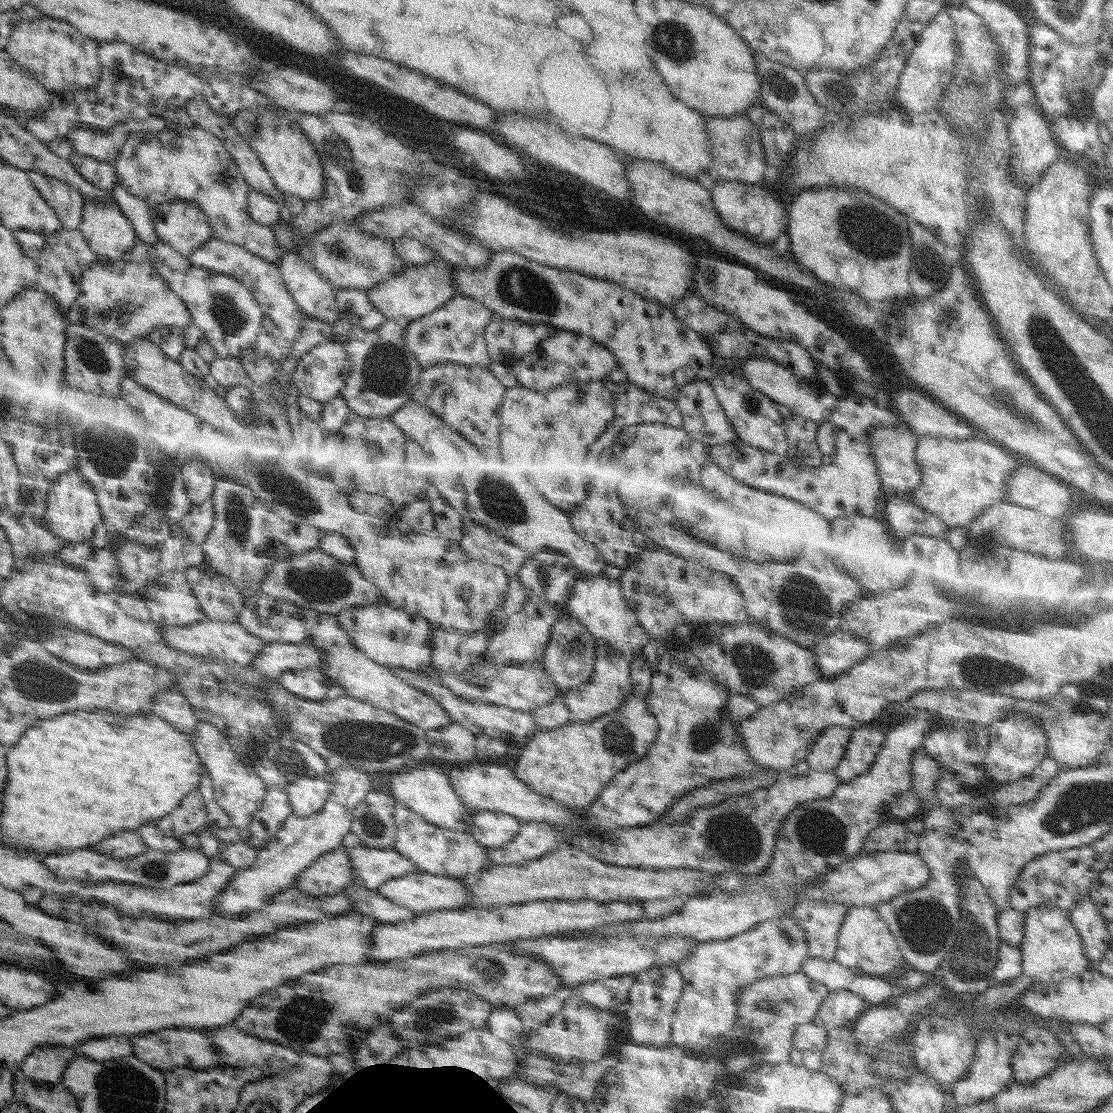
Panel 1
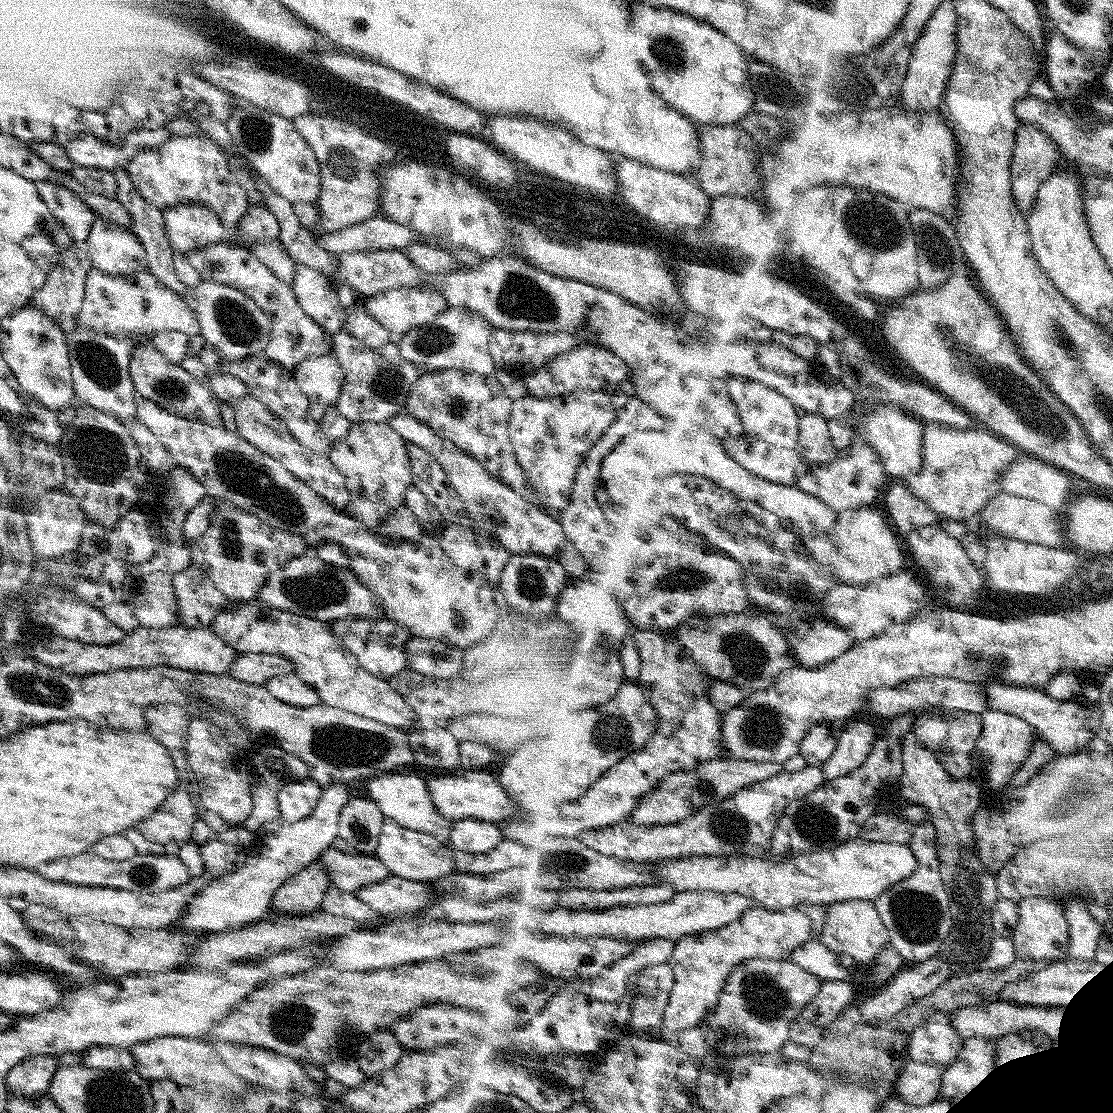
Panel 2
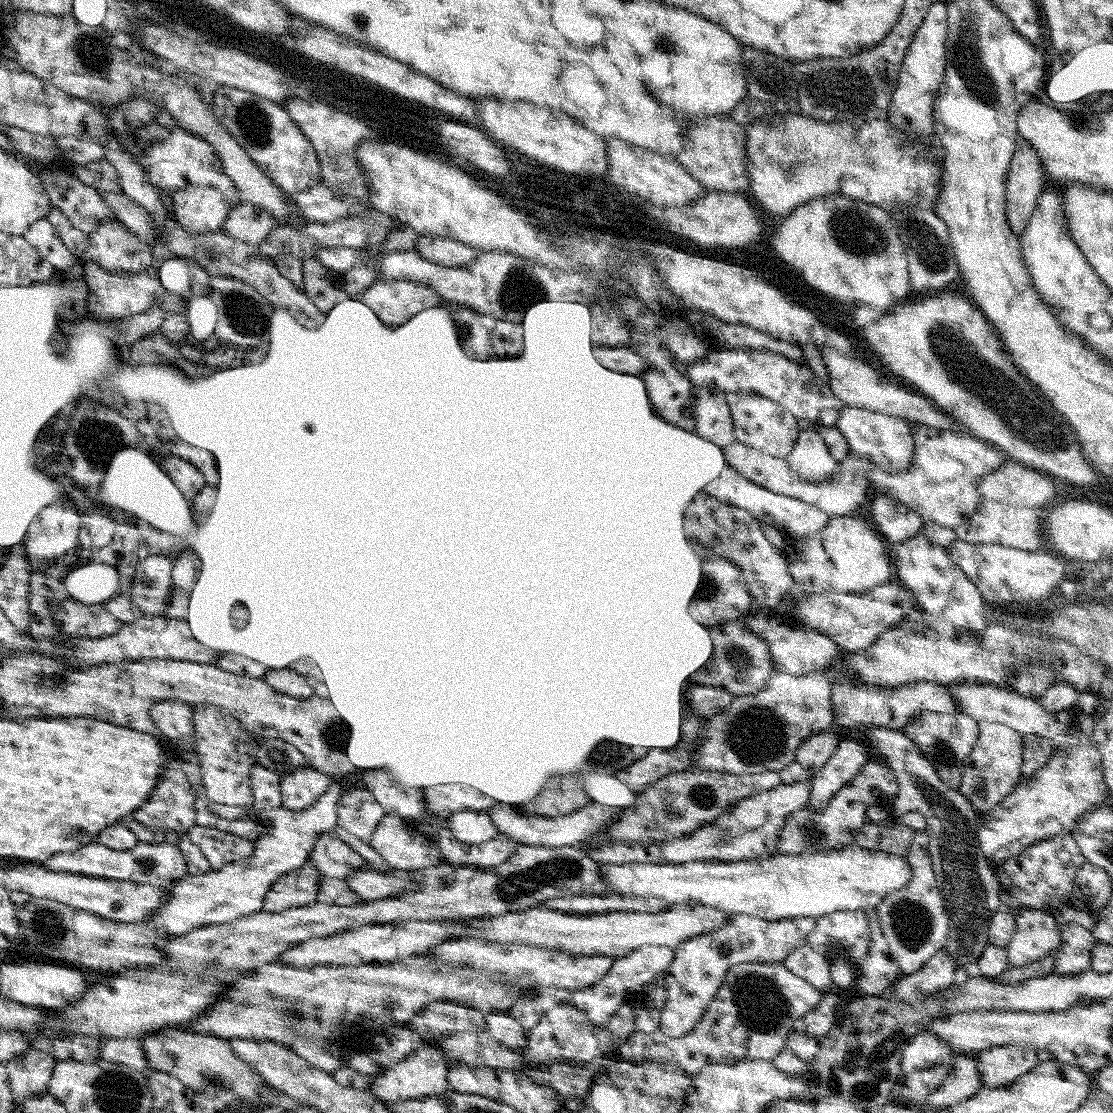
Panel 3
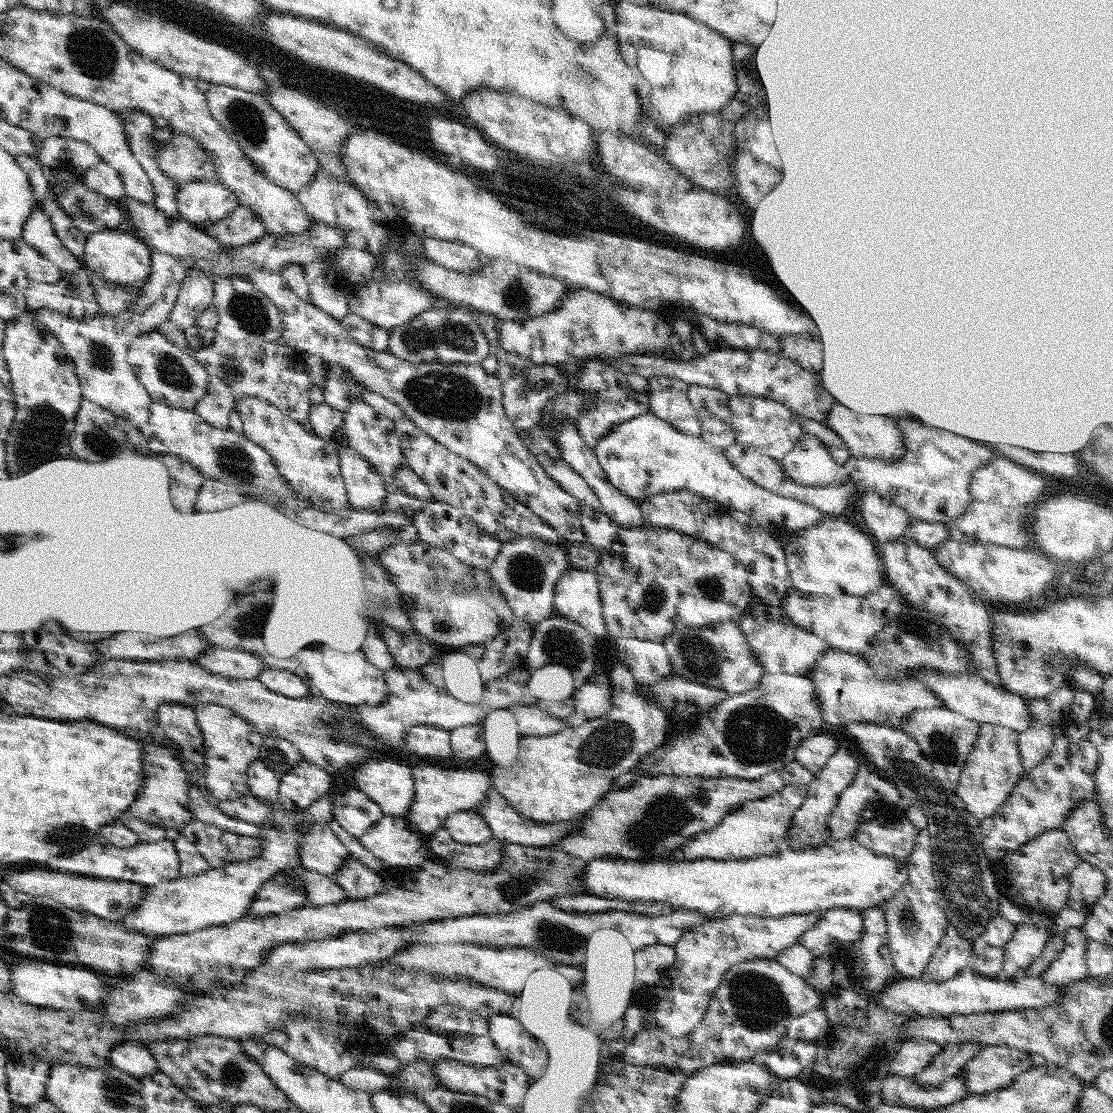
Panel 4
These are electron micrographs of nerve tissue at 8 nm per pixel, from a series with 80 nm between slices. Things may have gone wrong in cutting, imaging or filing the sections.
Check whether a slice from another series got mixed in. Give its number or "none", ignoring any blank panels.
none

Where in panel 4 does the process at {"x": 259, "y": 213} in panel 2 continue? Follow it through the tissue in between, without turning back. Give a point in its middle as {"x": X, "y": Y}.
{"x": 244, "y": 227}

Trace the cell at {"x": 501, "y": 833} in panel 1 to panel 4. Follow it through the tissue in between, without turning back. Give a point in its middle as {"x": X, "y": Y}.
{"x": 468, "y": 827}

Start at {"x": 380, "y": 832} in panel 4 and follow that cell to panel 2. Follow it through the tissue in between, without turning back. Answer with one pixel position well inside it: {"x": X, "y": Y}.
{"x": 410, "y": 854}

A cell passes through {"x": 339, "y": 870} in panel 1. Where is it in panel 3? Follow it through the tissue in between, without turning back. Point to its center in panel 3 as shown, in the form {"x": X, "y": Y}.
{"x": 299, "y": 888}

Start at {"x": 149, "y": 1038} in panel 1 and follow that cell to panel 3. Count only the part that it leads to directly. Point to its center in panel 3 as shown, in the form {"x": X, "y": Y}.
{"x": 197, "y": 1060}

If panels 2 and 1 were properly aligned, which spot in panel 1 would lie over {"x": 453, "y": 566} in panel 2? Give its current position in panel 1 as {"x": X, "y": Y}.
{"x": 464, "y": 559}

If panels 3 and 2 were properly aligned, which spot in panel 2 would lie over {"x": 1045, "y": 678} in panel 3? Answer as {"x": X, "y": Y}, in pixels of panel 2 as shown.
{"x": 1048, "y": 670}

